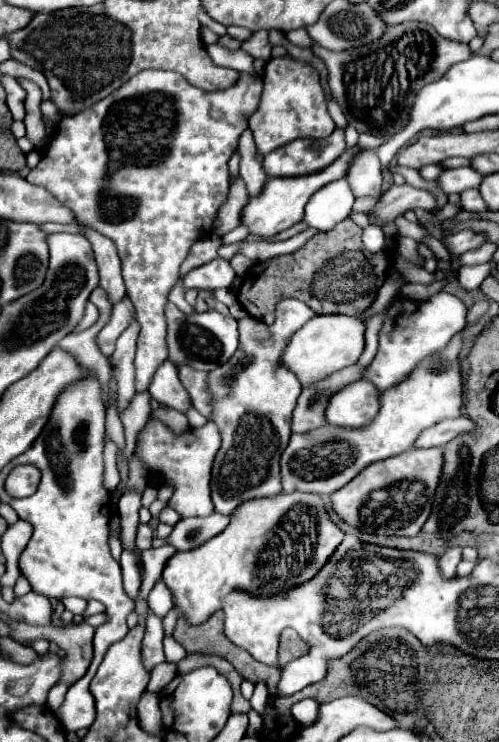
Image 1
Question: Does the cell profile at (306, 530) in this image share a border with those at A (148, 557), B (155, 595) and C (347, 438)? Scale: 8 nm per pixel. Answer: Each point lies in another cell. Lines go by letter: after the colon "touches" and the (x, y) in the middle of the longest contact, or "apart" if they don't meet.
A: touches (166, 563)
B: touches (168, 590)
C: touches (304, 492)

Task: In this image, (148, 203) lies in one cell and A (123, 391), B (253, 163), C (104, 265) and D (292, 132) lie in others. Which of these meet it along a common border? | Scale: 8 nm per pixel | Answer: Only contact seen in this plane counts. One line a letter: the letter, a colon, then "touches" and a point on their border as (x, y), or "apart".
A: touches (135, 354)
B: touches (238, 138)
C: touches (116, 250)
D: touches (259, 102)

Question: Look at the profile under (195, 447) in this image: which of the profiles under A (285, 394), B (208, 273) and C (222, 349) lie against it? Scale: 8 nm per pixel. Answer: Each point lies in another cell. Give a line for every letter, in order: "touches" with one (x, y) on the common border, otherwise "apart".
A: touches (212, 462)
B: apart
C: apart

